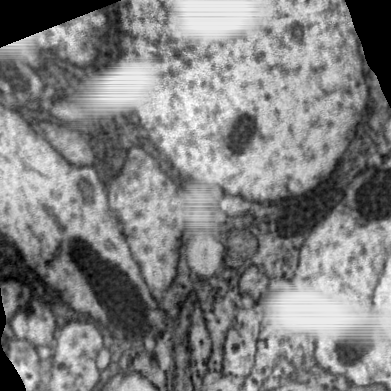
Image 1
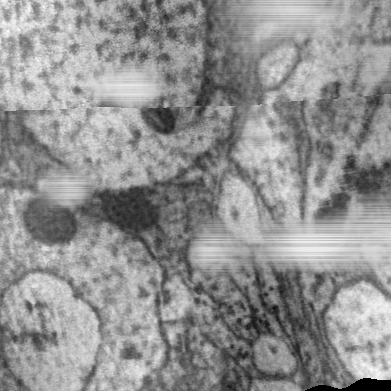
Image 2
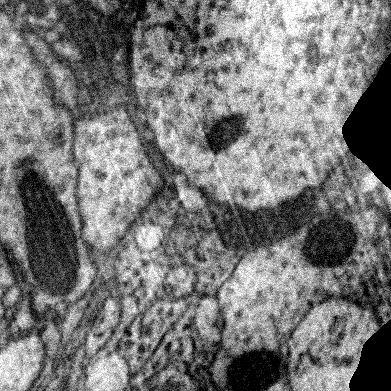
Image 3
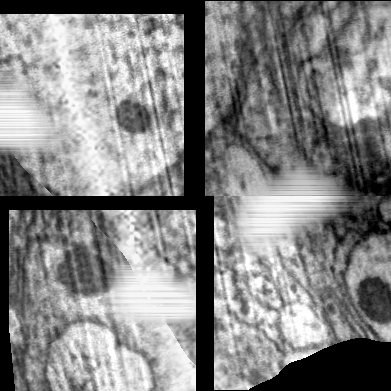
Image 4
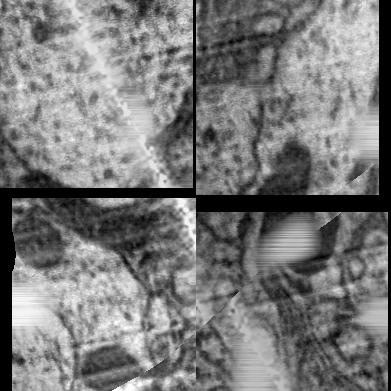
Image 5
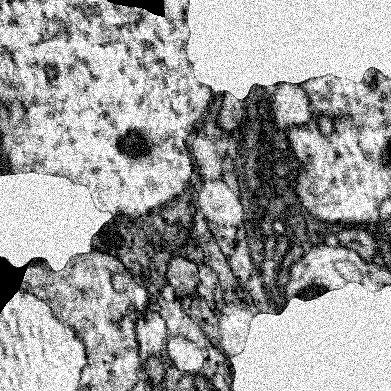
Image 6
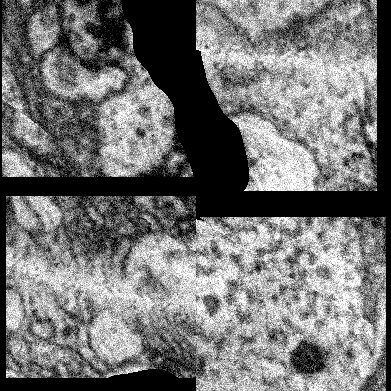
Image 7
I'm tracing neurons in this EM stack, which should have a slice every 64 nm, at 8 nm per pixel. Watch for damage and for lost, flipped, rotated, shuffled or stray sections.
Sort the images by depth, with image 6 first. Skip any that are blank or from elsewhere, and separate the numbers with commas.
6, 7, 4, 2, 1, 3, 5

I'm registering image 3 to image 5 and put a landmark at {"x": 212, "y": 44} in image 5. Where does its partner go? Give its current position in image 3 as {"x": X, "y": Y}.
{"x": 119, "y": 69}

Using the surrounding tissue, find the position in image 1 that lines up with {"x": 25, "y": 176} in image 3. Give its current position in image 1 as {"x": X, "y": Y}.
{"x": 70, "y": 244}

